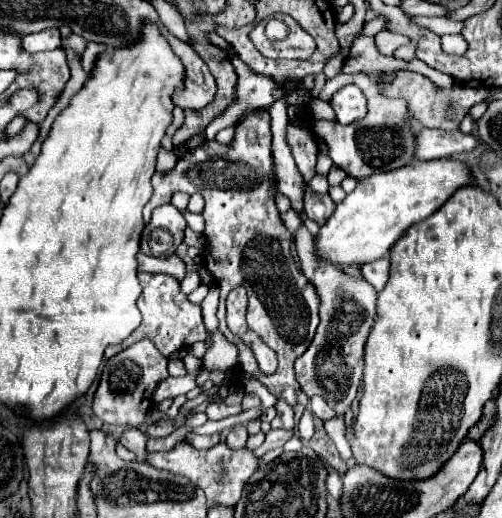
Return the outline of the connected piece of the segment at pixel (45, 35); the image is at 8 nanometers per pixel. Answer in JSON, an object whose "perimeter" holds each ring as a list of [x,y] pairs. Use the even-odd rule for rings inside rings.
{"perimeter":[[[41,31],[31,33],[21,39],[21,49],[25,53],[39,53],[39,51],[51,51],[61,47],[61,35],[59,31]]]}

